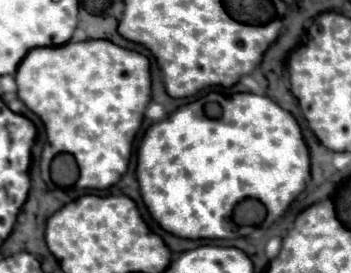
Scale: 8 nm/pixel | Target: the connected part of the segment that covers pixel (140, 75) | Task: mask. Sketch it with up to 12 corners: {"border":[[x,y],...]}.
{"border":[[108,40],[34,48],[18,98],[76,188],[128,168],[146,56]]}

